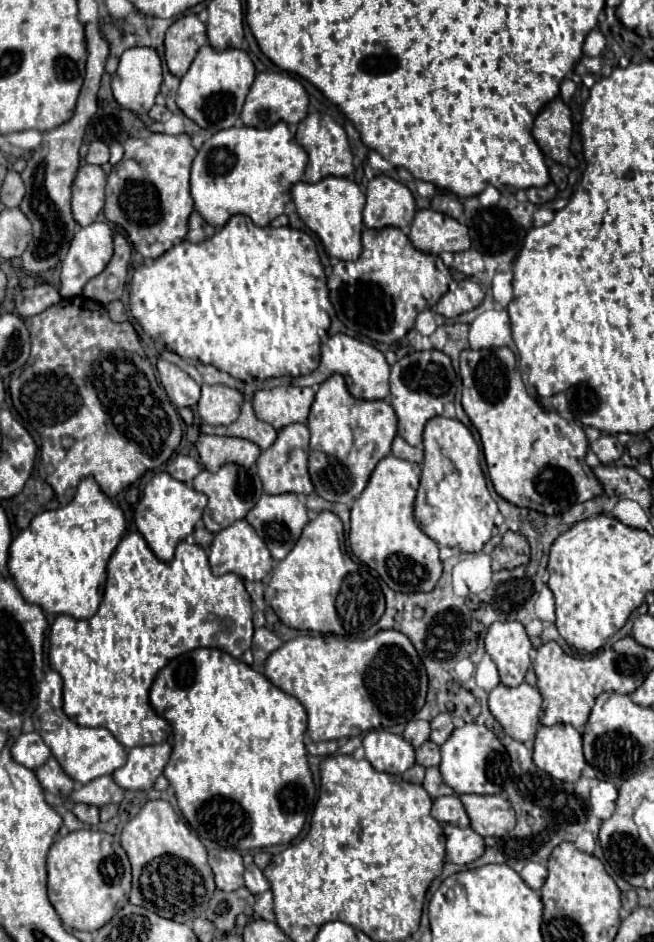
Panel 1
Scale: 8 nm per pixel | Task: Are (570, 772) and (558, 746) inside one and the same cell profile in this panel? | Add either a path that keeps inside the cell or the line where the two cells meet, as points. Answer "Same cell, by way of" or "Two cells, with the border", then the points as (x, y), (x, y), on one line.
Same cell, by way of (567, 760)

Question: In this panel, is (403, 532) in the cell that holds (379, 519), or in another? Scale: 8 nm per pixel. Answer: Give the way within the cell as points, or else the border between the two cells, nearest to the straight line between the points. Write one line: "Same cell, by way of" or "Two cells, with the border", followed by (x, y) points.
Same cell, by way of (391, 528)

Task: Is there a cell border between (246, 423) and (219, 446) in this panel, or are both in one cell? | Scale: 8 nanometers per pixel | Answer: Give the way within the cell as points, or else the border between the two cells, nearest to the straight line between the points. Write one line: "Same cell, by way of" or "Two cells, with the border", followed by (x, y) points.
Two cells, with the border (201, 434), (230, 436), (248, 439), (248, 441), (256, 443), (256, 445), (258, 445), (258, 447), (260, 447), (262, 451)

